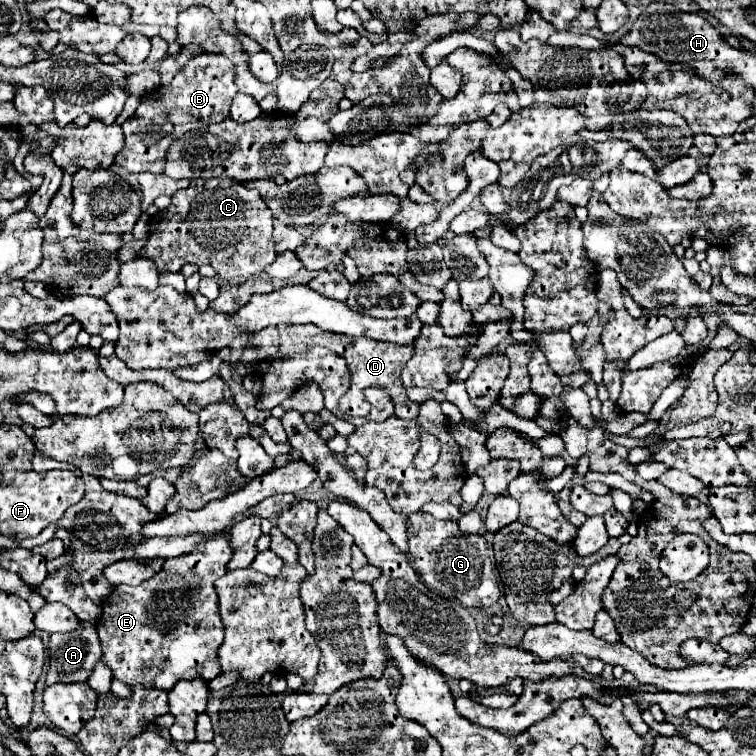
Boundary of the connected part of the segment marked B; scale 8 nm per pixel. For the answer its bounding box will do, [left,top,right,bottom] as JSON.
[116,55,238,175]

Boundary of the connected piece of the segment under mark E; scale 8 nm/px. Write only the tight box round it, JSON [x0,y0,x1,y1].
[96,537,232,691]

